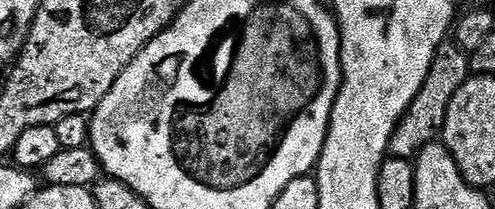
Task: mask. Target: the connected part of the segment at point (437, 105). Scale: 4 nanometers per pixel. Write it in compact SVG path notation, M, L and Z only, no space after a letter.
M445 41L441 45L422 89L416 94L414 101L410 101L406 113L394 129L388 146L391 158L415 160L422 149L426 149L426 145L437 142L443 136L450 101L454 101L454 93L458 93L458 89L462 89L462 85L470 78L471 69L469 52L463 51L455 41Z

